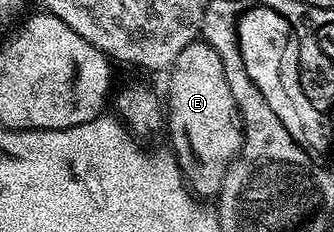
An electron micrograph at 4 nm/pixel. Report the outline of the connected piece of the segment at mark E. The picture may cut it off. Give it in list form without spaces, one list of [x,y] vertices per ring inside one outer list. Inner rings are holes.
[[[201,38],[179,50],[179,58],[175,58],[172,68],[168,69],[168,76],[167,132],[169,128],[169,140],[173,143],[171,151],[177,158],[177,165],[181,168],[181,175],[185,177],[186,185],[198,197],[212,197],[221,189],[230,162],[236,158],[241,145],[245,142],[245,130],[241,122],[241,111],[237,109],[235,102],[235,94],[231,94],[231,86],[227,86],[227,74],[223,70],[219,54],[215,54],[210,44],[206,44]]]

